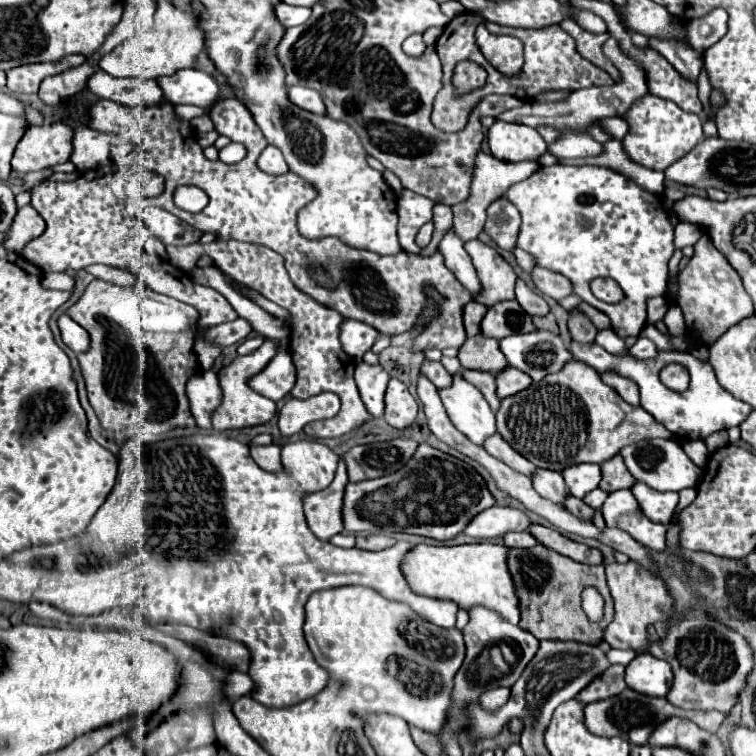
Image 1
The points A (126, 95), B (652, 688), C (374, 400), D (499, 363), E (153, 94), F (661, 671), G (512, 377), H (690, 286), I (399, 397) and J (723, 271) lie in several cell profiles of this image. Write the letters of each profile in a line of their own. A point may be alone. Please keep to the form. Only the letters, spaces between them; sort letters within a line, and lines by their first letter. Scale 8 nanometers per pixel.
A E
B F
C
D
G
H J
I

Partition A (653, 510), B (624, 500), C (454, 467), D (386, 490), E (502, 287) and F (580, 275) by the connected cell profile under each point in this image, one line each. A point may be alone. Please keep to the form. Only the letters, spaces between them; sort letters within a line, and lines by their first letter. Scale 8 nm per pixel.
A
B
C D
E
F

